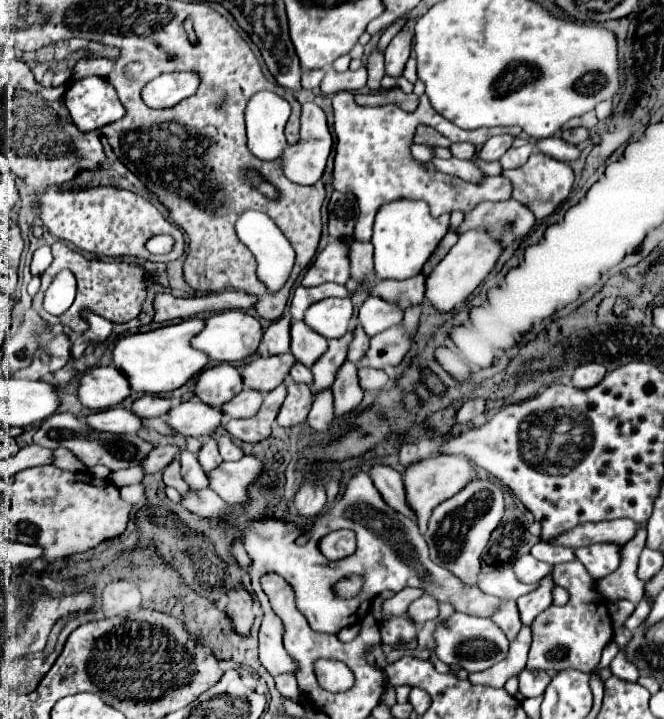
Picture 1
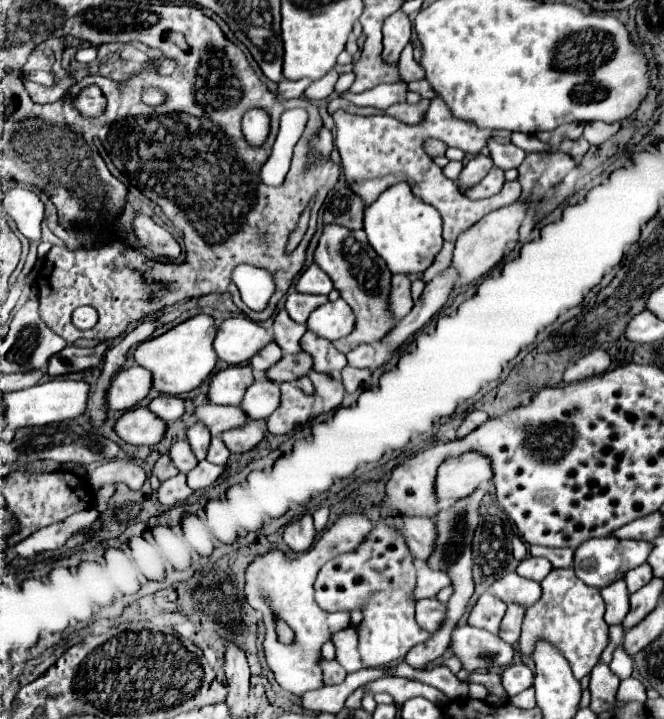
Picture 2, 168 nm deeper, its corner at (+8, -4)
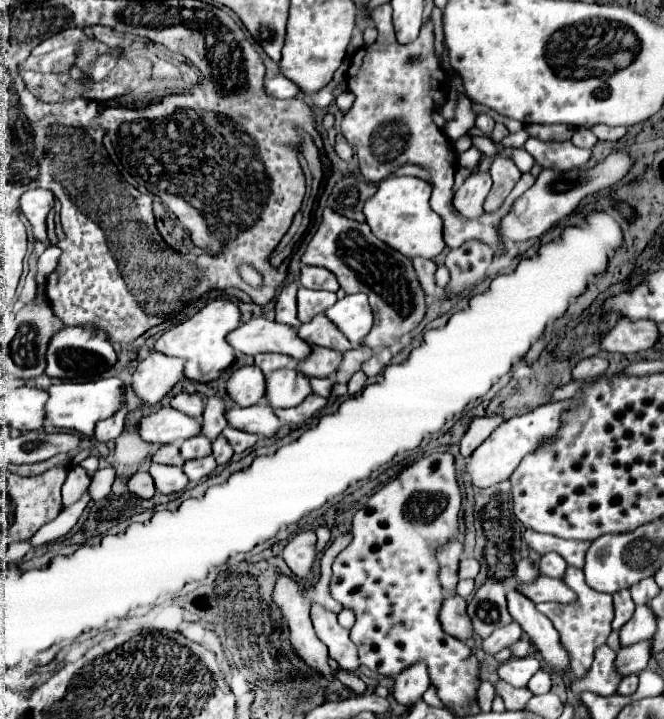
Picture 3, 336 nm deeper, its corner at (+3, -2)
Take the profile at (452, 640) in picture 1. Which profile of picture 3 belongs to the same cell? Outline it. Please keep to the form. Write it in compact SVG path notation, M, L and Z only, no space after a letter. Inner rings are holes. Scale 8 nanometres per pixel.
M517 640L513 646L509 646L511 648L511 654L515 656L515 658L525 658L525 656L529 656L529 654L533 654L535 652L535 646L529 642L529 640Z

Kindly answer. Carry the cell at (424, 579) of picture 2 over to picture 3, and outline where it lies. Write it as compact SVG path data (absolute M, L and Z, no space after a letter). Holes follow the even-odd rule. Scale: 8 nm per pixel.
M469 558L469 560L461 560L459 562L459 570L457 570L457 576L461 580L465 578L475 578L479 572L479 562L475 558Z

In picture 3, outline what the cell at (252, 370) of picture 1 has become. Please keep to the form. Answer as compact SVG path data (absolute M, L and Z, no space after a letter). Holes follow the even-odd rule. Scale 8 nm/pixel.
M313 346L311 354L297 364L297 370L307 378L327 378L329 374L333 374L333 370L337 370L339 362L341 354L337 354L335 350Z

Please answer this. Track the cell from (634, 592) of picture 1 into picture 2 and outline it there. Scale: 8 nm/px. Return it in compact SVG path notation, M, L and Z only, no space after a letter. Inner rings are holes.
M618 580L606 588L602 588L602 598L606 602L606 622L608 624L620 624L624 620L624 616L630 610L630 602L628 602L628 588L624 584L624 580Z

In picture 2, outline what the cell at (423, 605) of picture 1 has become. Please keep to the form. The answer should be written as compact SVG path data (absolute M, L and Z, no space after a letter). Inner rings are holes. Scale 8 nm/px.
M418 600L416 604L416 620L430 634L440 628L440 620L444 620L444 604L438 600Z

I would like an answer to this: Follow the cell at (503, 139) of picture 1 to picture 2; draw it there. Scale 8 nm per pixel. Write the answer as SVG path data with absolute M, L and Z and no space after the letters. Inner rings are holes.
M478 154L478 156L476 156L474 160L470 160L470 162L464 166L464 170L460 172L460 176L458 176L458 180L456 180L458 190L464 194L468 188L476 186L476 184L488 174L490 168L492 168L492 160L490 160L490 156Z

